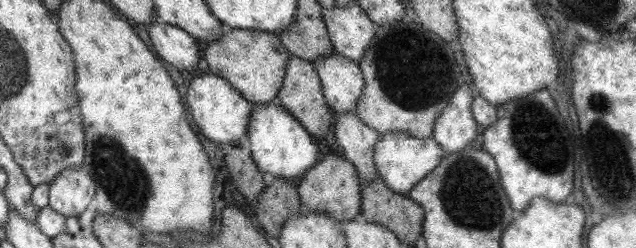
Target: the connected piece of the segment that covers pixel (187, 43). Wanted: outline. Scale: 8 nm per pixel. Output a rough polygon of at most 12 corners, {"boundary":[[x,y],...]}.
{"boundary":[[158,20],[147,27],[161,60],[192,77],[198,47],[191,34]]}

